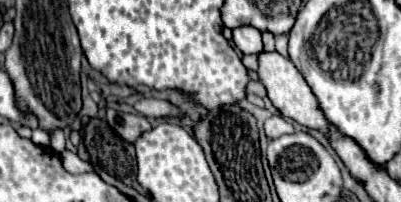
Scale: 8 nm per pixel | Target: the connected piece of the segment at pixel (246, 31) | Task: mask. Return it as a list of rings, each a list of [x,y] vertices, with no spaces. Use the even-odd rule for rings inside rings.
[[[239,26],[233,30],[233,42],[243,54],[259,54],[263,50],[261,32],[253,26]]]

